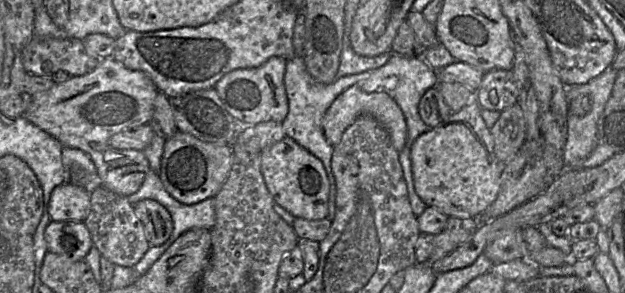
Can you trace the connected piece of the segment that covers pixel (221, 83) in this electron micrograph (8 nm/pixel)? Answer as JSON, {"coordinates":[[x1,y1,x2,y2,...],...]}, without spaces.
{"coordinates":[[271,57,257,68,236,69,225,74,214,86,227,112,247,125,260,122,283,122,288,113,288,99,284,85,287,61]]}

